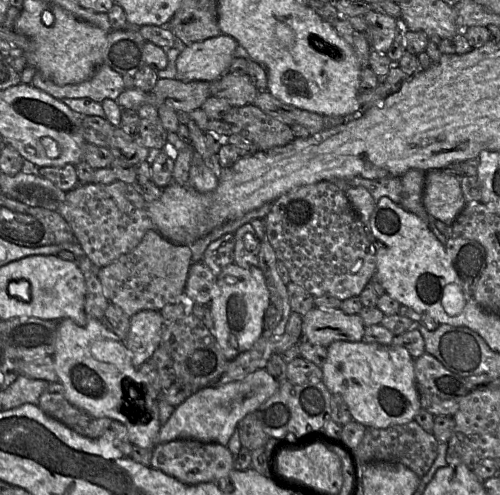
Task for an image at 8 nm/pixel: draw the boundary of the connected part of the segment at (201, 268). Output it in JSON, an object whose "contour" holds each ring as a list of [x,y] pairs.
{"contour":[[[204,262],[192,263],[184,288],[184,294],[189,299],[189,302],[209,305],[216,278],[211,269]]]}

